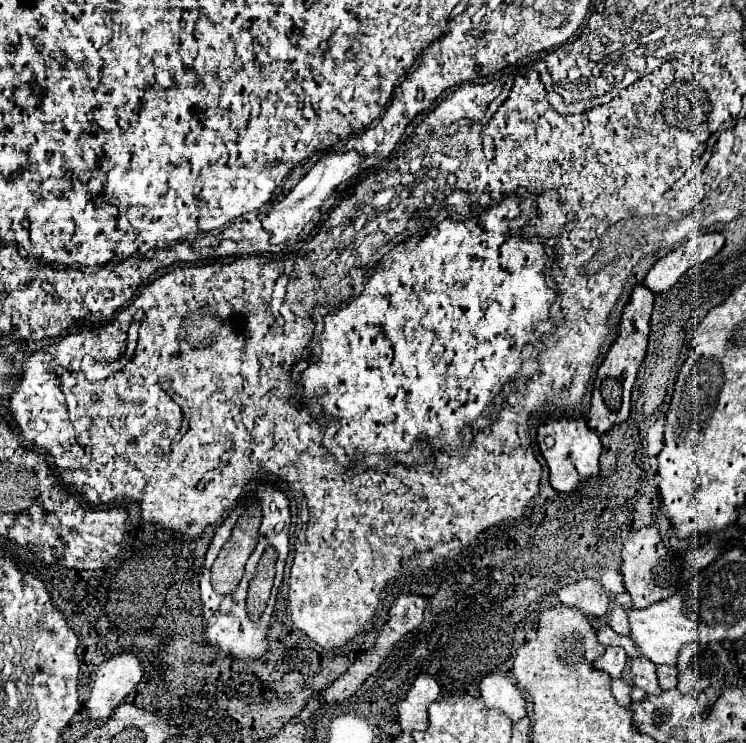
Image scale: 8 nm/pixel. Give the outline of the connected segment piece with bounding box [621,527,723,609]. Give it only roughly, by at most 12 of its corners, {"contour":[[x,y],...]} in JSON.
{"contour":[[655,527],[631,533],[621,575],[645,609],[705,569],[723,549],[669,551]]}

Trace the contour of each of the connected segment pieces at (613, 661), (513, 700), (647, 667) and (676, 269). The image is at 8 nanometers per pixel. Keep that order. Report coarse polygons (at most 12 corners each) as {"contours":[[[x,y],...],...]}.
{"contours":[[[607,647],[597,667],[613,679],[621,677],[627,655],[621,647]],[[503,673],[481,679],[487,709],[513,723],[527,715],[527,703]],[[631,659],[633,683],[649,695],[661,695],[655,665]],[[705,233],[659,259],[645,277],[669,293],[687,269],[715,257],[723,235]]]}

